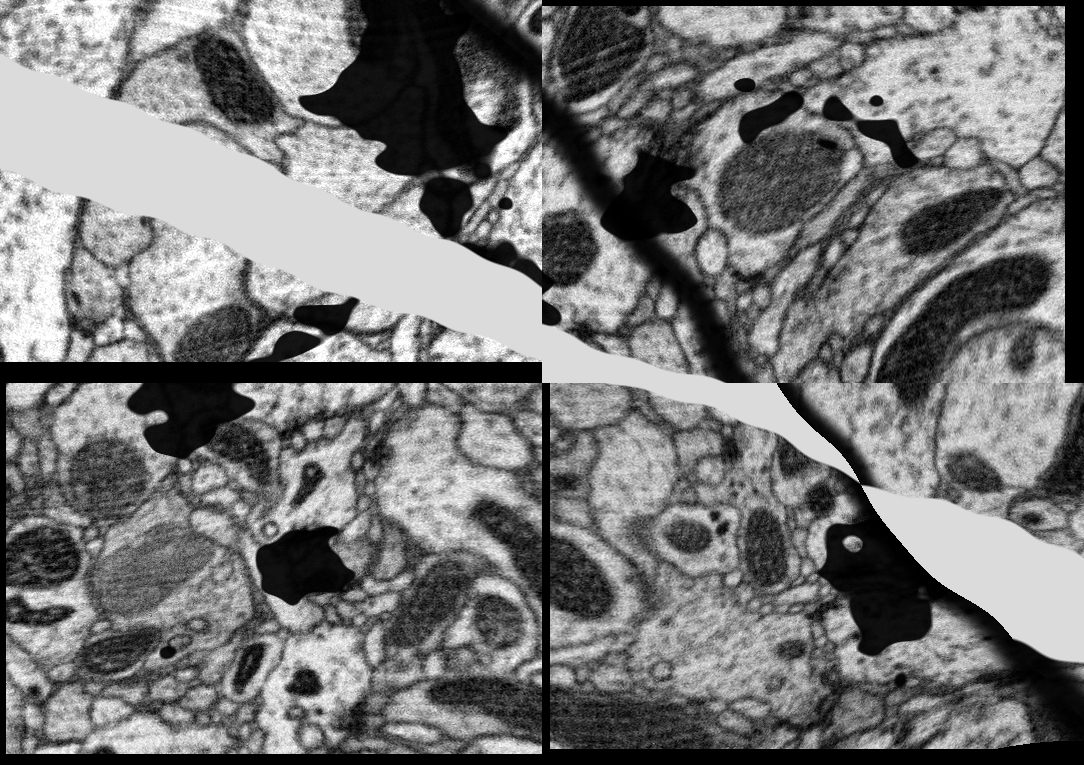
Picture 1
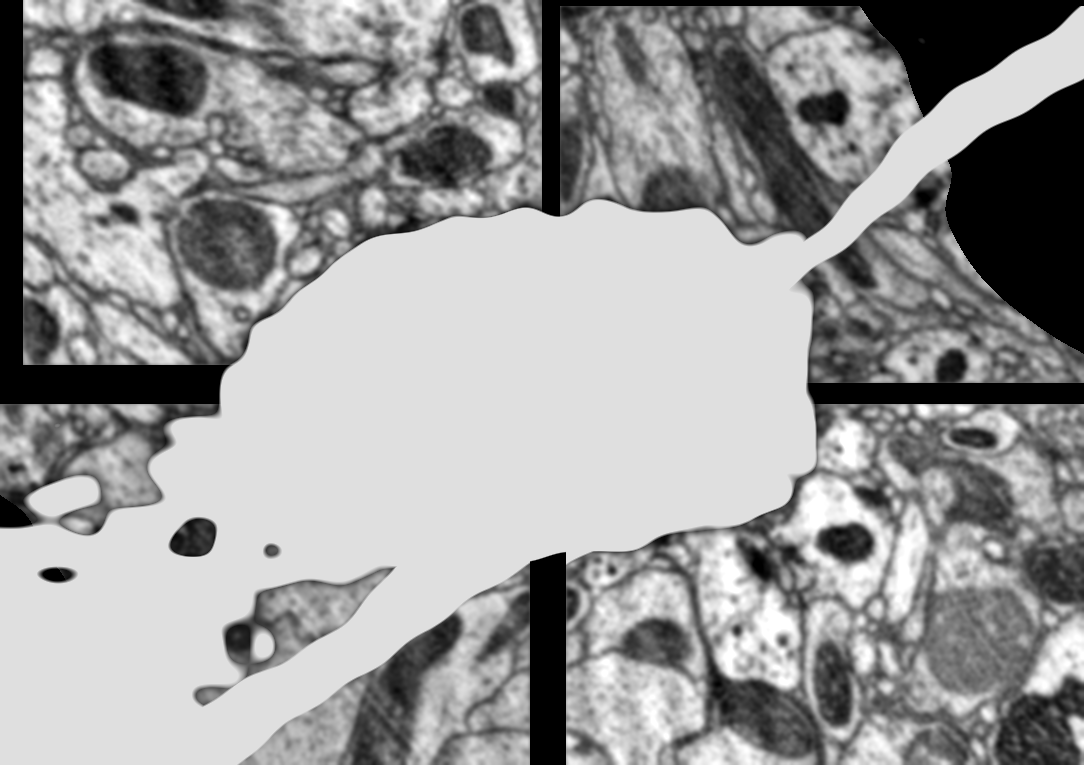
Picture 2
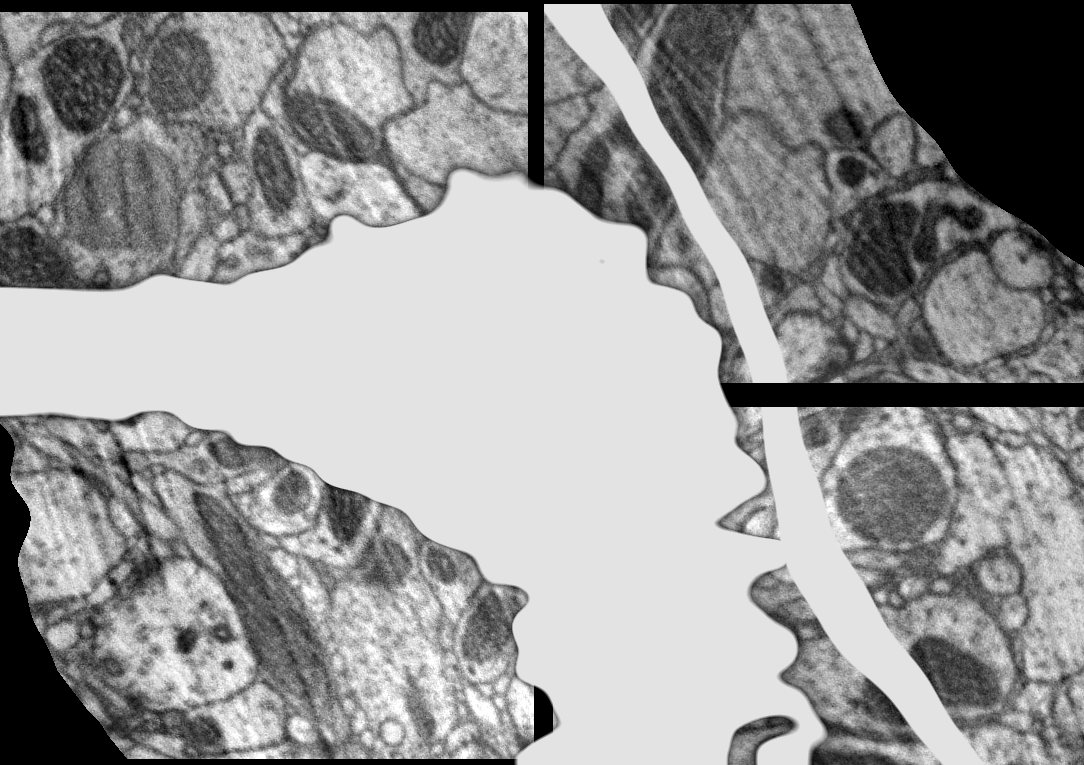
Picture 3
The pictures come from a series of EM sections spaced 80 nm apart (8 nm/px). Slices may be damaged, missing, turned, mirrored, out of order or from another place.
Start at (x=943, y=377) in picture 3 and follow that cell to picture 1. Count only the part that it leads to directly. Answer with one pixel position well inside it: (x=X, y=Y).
(x=744, y=73)

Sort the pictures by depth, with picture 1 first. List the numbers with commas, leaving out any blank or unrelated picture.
1, 3, 2

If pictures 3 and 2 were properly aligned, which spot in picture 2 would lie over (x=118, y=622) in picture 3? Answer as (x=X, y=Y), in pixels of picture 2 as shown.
(x=907, y=121)

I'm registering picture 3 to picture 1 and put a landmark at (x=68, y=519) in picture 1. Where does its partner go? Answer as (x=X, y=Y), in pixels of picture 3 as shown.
(x=134, y=65)

